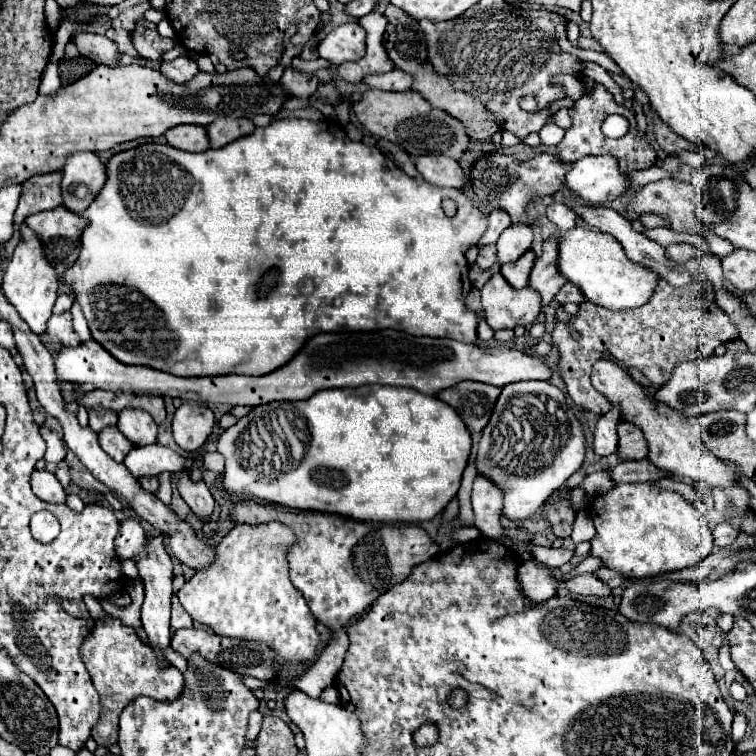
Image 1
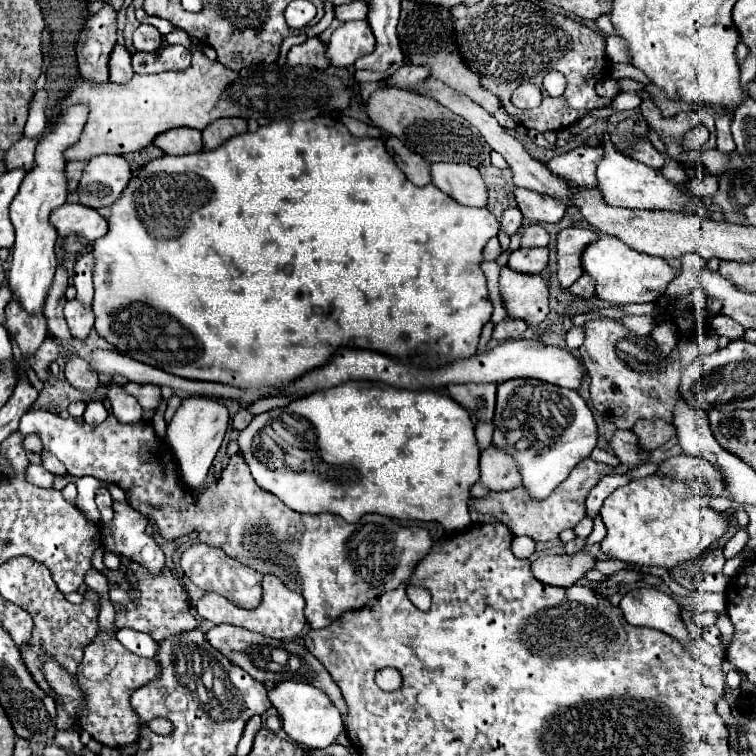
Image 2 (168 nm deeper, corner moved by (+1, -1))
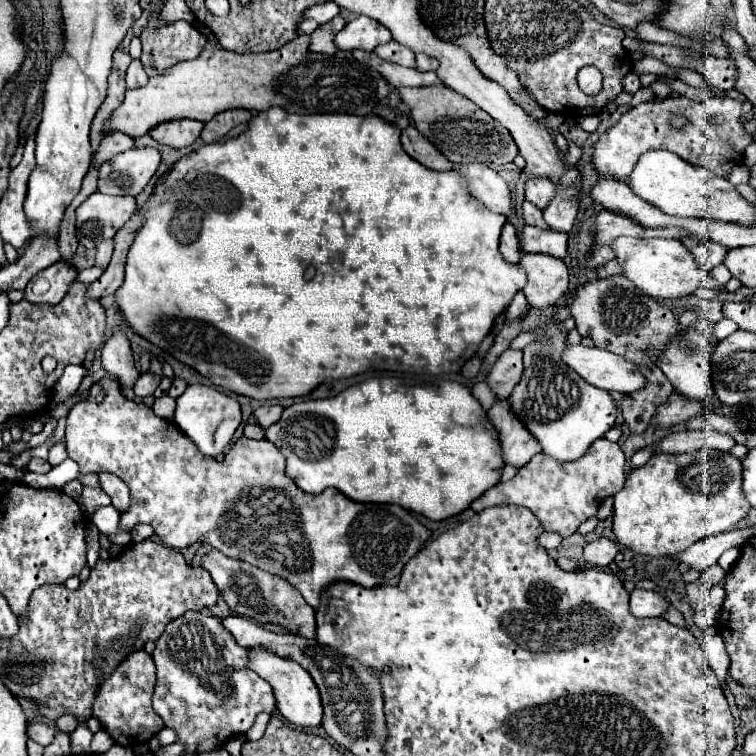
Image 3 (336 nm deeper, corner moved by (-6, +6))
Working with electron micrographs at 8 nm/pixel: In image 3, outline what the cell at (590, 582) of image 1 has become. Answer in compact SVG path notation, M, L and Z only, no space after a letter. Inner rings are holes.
M747 527L747 529L735 529L735 531L729 531L729 533L721 533L721 535L715 535L715 537L701 539L697 543L693 543L691 547L687 547L685 551L677 553L671 559L677 565L685 563L691 569L701 573L707 567L711 567L713 563L717 563L717 559L721 557L723 551L727 551L731 547L737 547L737 545L743 545L749 539L749 531L751 529Z

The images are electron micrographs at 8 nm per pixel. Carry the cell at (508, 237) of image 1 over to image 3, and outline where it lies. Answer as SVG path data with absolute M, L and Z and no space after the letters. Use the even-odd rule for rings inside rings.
M557 189L557 193L559 197L555 197L555 201L551 201L551 205L543 211L543 219L549 225L549 229L569 233L577 217L579 193L571 193L571 189Z

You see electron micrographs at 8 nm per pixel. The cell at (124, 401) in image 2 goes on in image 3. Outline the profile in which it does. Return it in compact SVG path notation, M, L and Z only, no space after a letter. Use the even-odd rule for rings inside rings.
M115 331L113 337L105 341L101 351L101 363L107 373L119 379L123 389L131 389L141 375L133 365L133 353L129 341L121 331Z

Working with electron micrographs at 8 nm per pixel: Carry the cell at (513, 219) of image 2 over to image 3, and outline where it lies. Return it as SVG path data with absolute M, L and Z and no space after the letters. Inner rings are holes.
M523 201L523 205L521 205L521 215L523 215L525 225L535 225L535 227L547 229L547 223L543 221L543 213L541 213L539 209L535 209L535 205L531 205L529 201Z

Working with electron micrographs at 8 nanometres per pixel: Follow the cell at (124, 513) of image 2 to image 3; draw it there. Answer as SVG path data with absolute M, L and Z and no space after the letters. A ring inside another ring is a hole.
M99 473L99 483L103 487L103 491L111 497L111 505L119 511L125 513L131 507L131 491L127 487L125 481L121 481L117 475L113 473Z

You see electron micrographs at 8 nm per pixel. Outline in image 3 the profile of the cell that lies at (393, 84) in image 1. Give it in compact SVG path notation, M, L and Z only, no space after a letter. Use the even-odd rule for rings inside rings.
M417 55L415 57L415 61L417 61L417 69L419 71L435 71L437 69L437 65L439 65L439 61L435 61L433 57L429 57L429 55Z

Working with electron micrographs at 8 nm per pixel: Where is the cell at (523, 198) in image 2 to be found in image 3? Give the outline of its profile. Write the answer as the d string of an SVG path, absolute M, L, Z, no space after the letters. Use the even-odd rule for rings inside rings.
M531 177L525 183L525 199L545 211L547 205L555 199L555 185L543 177Z

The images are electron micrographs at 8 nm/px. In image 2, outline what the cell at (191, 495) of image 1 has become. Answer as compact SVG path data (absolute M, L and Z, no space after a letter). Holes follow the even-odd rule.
M190 396L190 398L182 400L176 414L168 422L166 440L168 440L172 452L174 452L174 456L178 460L182 482L190 490L194 490L194 492L202 490L202 486L206 482L206 474L208 474L208 470L212 466L212 460L214 460L222 440L224 440L228 420L230 420L228 410L218 400L204 398L204 396Z

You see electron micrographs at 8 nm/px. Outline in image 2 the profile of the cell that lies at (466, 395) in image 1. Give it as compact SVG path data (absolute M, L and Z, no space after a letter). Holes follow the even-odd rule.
M450 384L448 394L462 404L476 420L492 420L498 384Z

